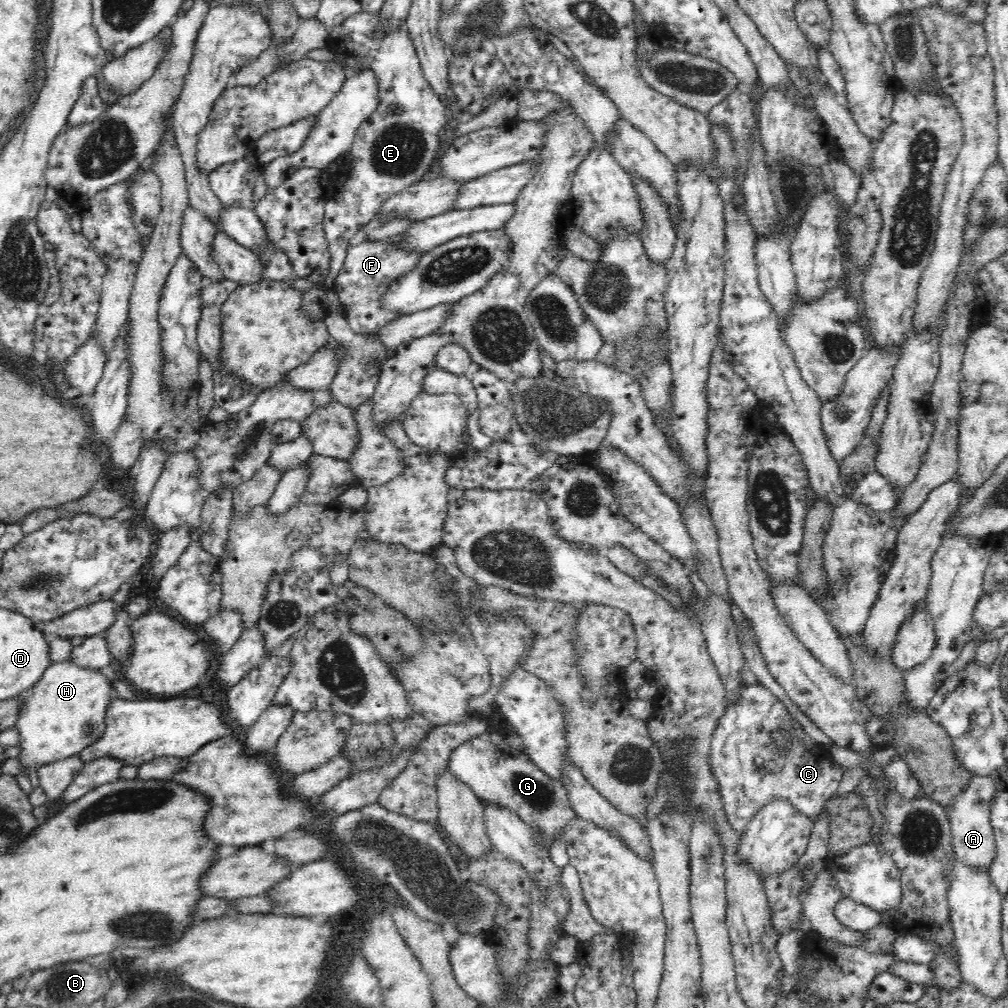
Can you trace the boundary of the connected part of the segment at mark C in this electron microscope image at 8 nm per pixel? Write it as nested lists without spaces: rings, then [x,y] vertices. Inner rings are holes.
[[[759,681],[752,686],[744,686],[737,699],[732,699],[727,692],[725,700],[725,713],[719,718],[713,732],[709,763],[713,775],[719,782],[721,801],[724,803],[724,812],[730,826],[741,834],[754,815],[765,804],[774,800],[787,800],[802,814],[812,818],[822,813],[826,802],[835,794],[843,774],[841,768],[830,762],[830,756],[826,756],[824,746],[818,746],[803,726],[787,711],[782,701]],[[778,729],[784,729],[788,733],[788,739],[793,743],[786,753],[771,738],[771,734]]]

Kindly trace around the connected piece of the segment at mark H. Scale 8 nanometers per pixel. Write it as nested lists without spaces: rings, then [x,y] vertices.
[[[71,660],[55,662],[48,666],[48,670],[28,692],[22,692],[18,697],[21,700],[18,720],[15,722],[19,732],[20,756],[19,763],[24,767],[42,766],[49,762],[66,759],[79,755],[82,750],[96,743],[105,731],[105,716],[112,702],[110,691],[111,681],[102,674],[100,669],[84,669],[76,666]]]

